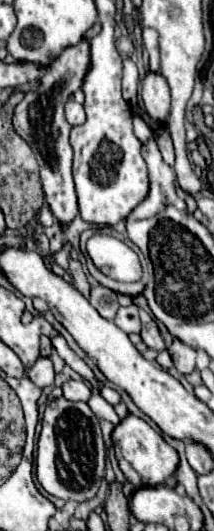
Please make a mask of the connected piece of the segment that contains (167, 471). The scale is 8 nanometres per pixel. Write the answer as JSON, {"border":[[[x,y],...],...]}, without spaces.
{"border":[[[129,415],[123,419],[115,431],[113,431],[113,445],[119,459],[119,467],[129,483],[135,487],[157,487],[165,485],[167,479],[171,479],[179,467],[179,455],[177,451],[165,443],[165,439],[143,419]]]}

